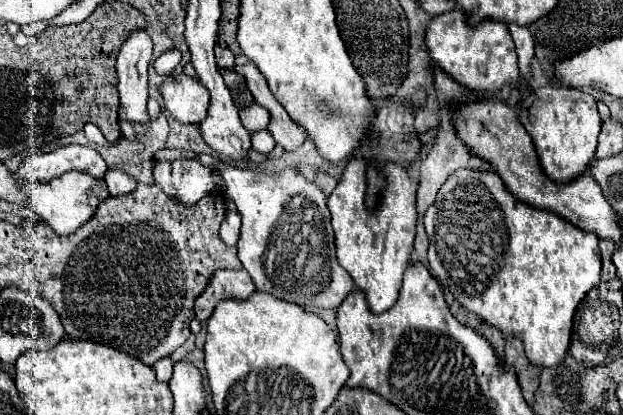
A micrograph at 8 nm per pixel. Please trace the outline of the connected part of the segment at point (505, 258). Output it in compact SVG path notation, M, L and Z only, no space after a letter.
M456 170L440 188L436 202L426 210L424 214L424 228L430 240L430 248L428 248L428 262L430 262L430 270L432 274L440 280L440 284L446 284L450 288L450 292L454 294L454 298L470 312L478 314L482 320L490 322L492 326L496 326L504 336L518 336L524 342L526 348L526 356L532 364L536 366L556 366L558 362L564 360L568 348L570 348L570 328L572 328L572 318L576 312L576 306L580 304L580 300L586 296L588 290L592 290L598 282L600 282L600 250L598 250L598 236L594 232L584 232L580 228L574 228L574 224L562 220L558 214L550 212L550 210L542 210L542 208L534 208L526 202L520 202L518 198L514 198L508 188L504 186L502 178L498 178L496 172L482 172L482 170Z

